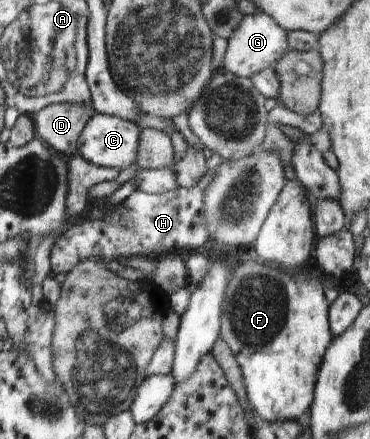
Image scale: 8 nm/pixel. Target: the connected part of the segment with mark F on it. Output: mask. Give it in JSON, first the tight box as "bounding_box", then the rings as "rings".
{"bounding_box":[220,258,334,422],"rings":[[[258,258],[241,262],[229,278],[223,316],[221,316],[220,338],[227,343],[237,359],[243,373],[243,381],[249,405],[265,422],[299,421],[310,410],[315,384],[327,348],[334,337],[328,322],[325,289],[315,278],[287,274],[283,269],[265,266]]]}

